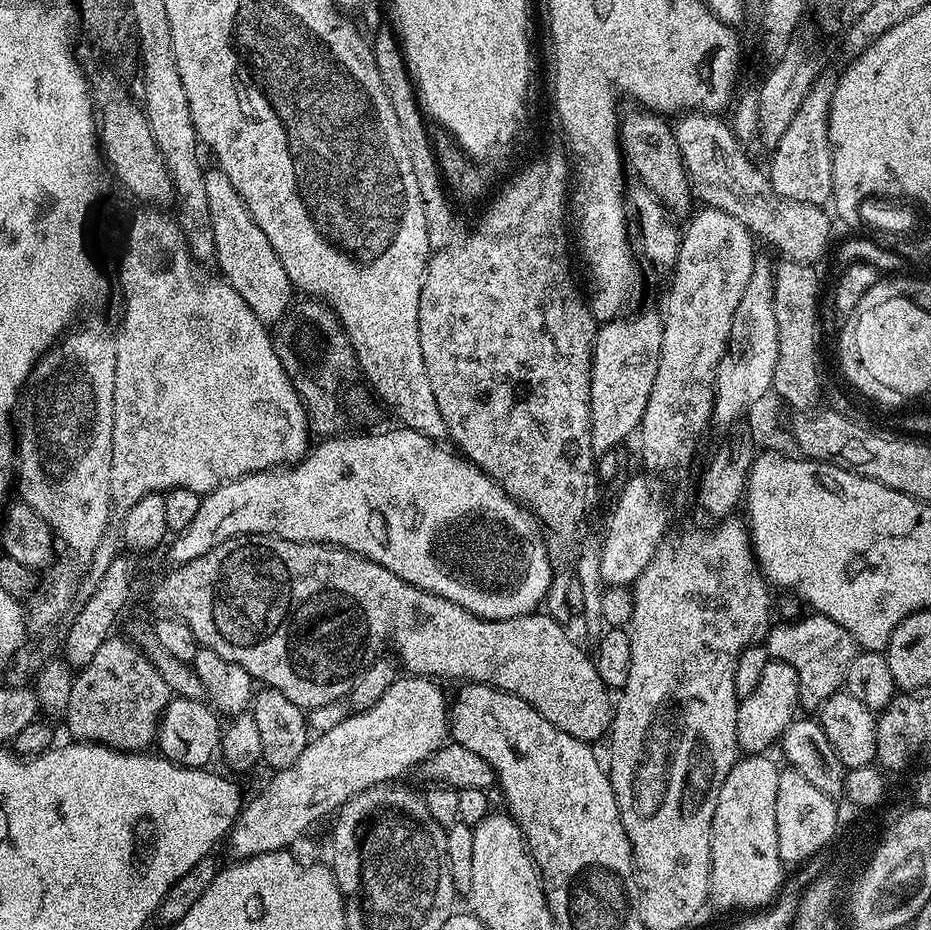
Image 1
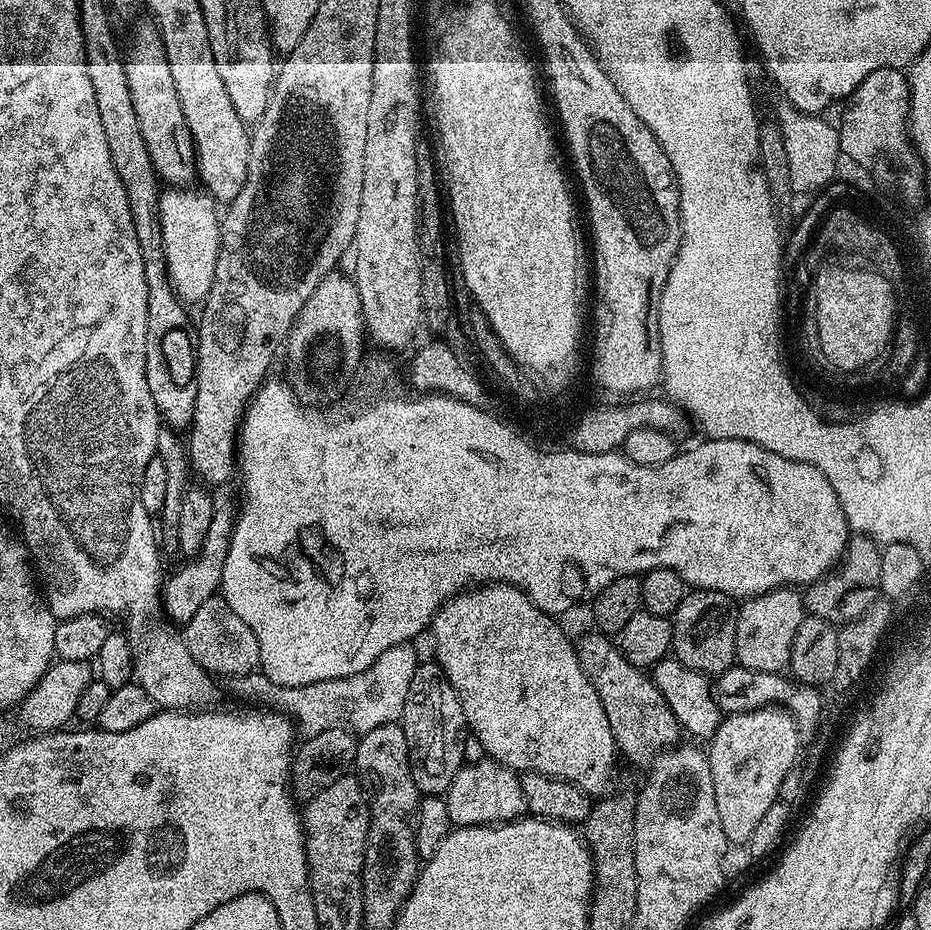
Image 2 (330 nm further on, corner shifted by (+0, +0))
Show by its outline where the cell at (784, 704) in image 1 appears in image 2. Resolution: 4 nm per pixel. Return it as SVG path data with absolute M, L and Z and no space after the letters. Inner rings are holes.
M792 586L747 597L736 613L736 664L755 672L783 673L790 662L794 634L798 634L805 615L804 597Z

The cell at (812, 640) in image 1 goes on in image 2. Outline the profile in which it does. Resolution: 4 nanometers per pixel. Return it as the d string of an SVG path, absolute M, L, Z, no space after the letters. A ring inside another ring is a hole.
M849 535L848 546L838 567L807 585L803 593L804 610L809 616L826 618L831 624L843 626L848 621L858 618L875 600L881 599L880 579L882 578L881 545L869 536Z

